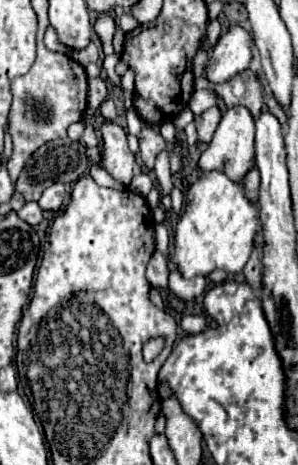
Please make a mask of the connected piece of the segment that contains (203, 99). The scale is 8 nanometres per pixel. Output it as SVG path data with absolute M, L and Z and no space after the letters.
M204 89L204 91L196 91L196 93L192 93L192 97L190 97L190 109L192 109L192 113L194 115L202 115L206 109L210 109L210 107L214 107L218 103L218 95L214 93L214 91L208 91L208 89Z

